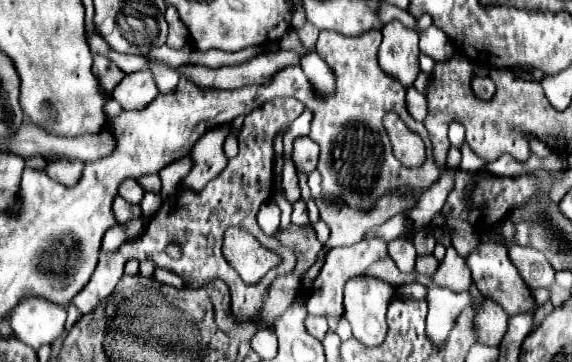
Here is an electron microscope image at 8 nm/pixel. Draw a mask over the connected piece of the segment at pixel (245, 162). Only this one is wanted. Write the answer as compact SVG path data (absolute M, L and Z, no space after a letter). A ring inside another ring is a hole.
M279 98L263 104L263 108L255 108L255 112L245 116L245 124L241 132L237 134L239 138L239 154L229 160L227 168L213 178L201 192L193 190L181 190L175 196L167 198L159 212L151 218L147 224L145 232L137 236L131 242L123 243L113 252L101 251L95 272L89 280L89 284L73 298L73 304L83 312L93 312L101 300L113 294L117 283L124 274L124 266L129 258L151 258L159 268L167 268L183 278L183 282L189 288L199 288L205 286L213 280L223 280L229 286L231 294L231 310L237 320L255 320L261 310L263 310L263 298L265 298L265 288L269 288L274 279L289 272L295 266L295 256L289 248L281 246L273 236L267 236L261 232L257 226L257 212L263 202L267 202L273 194L273 138L277 132L285 126L291 124L301 112L303 104L295 98ZM229 226L241 226L247 232L251 232L267 250L273 250L275 254L281 256L281 264L267 272L257 284L247 286L239 278L239 274L227 264L227 260L221 254L223 246L223 232ZM171 240L179 240L183 248L183 256L179 260L171 260L165 254L165 246Z

